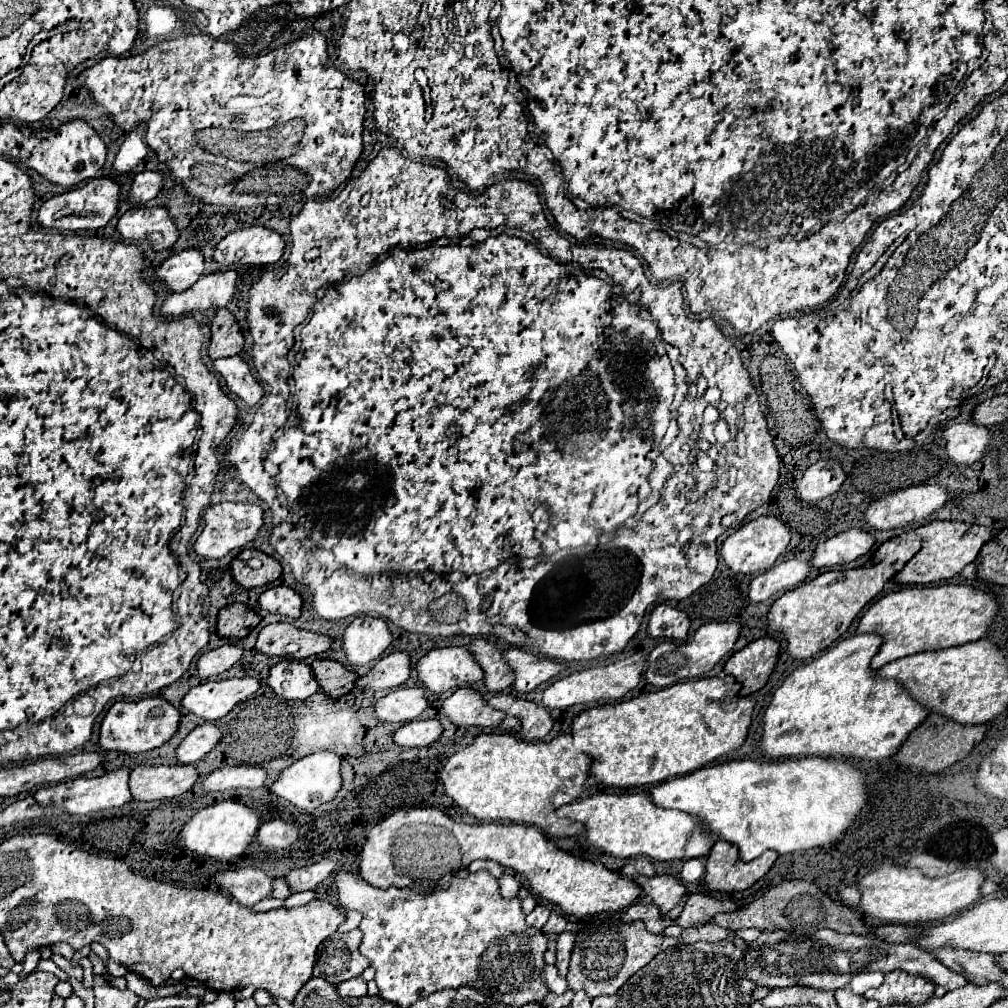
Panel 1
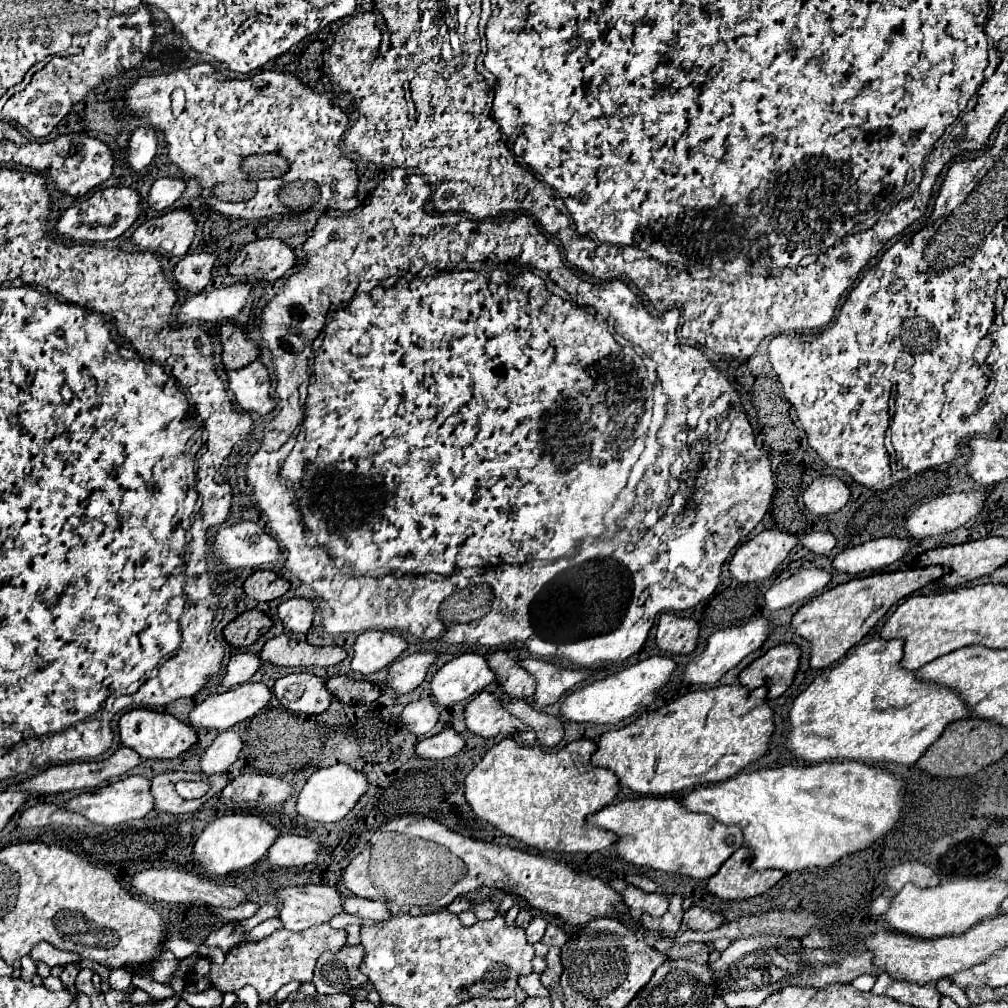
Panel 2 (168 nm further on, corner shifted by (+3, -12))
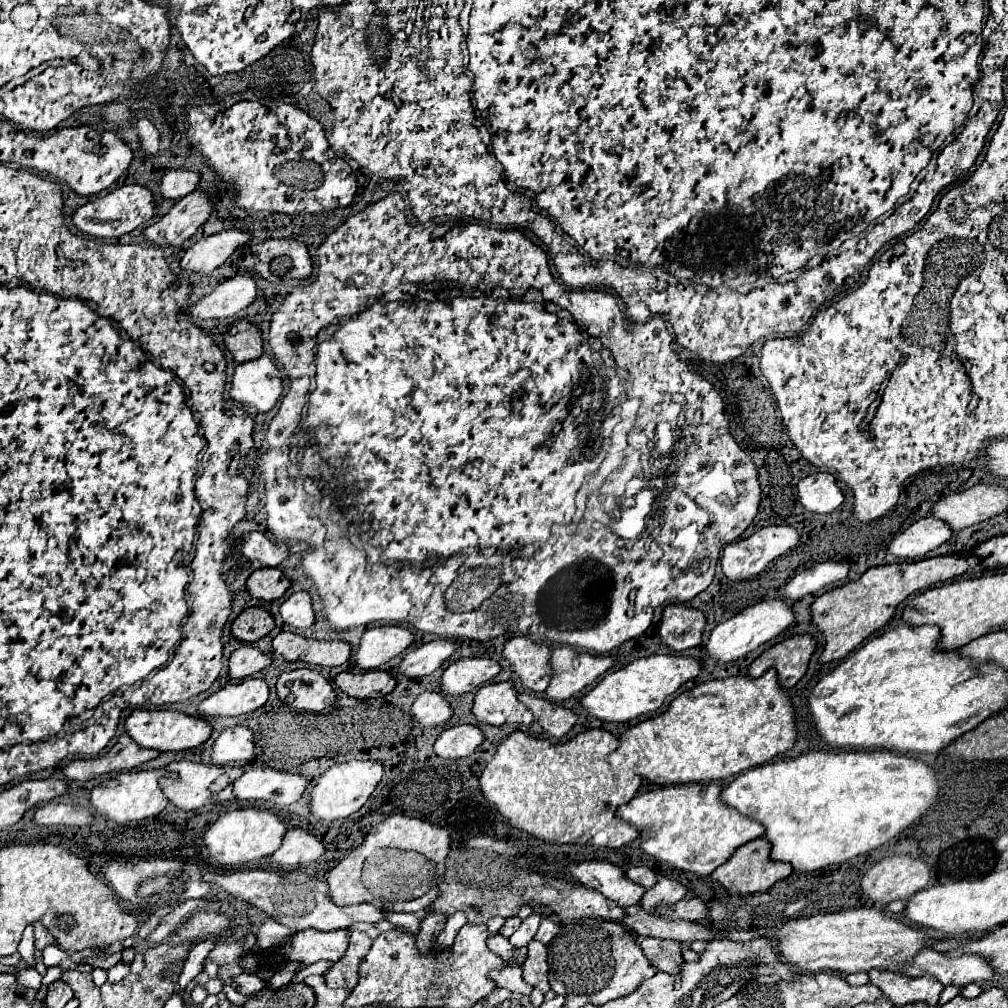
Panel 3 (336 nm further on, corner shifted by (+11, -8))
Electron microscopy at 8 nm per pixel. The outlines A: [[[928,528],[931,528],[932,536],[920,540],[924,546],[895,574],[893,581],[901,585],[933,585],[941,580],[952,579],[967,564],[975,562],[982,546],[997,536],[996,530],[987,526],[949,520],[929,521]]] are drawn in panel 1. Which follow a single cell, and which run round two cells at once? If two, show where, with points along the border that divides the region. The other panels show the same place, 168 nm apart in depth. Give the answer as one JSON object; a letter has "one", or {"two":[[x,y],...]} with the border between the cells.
{"A":"one"}

